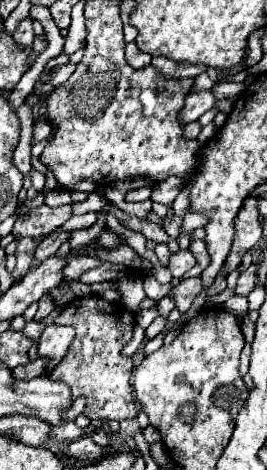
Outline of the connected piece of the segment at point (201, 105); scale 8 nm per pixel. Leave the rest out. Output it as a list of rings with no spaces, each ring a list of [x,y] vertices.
[[[211,90],[187,94],[185,106],[179,110],[179,122],[181,122],[181,124],[195,122],[201,114],[205,114],[207,110],[211,110],[213,104],[215,104],[215,96],[213,96]]]

